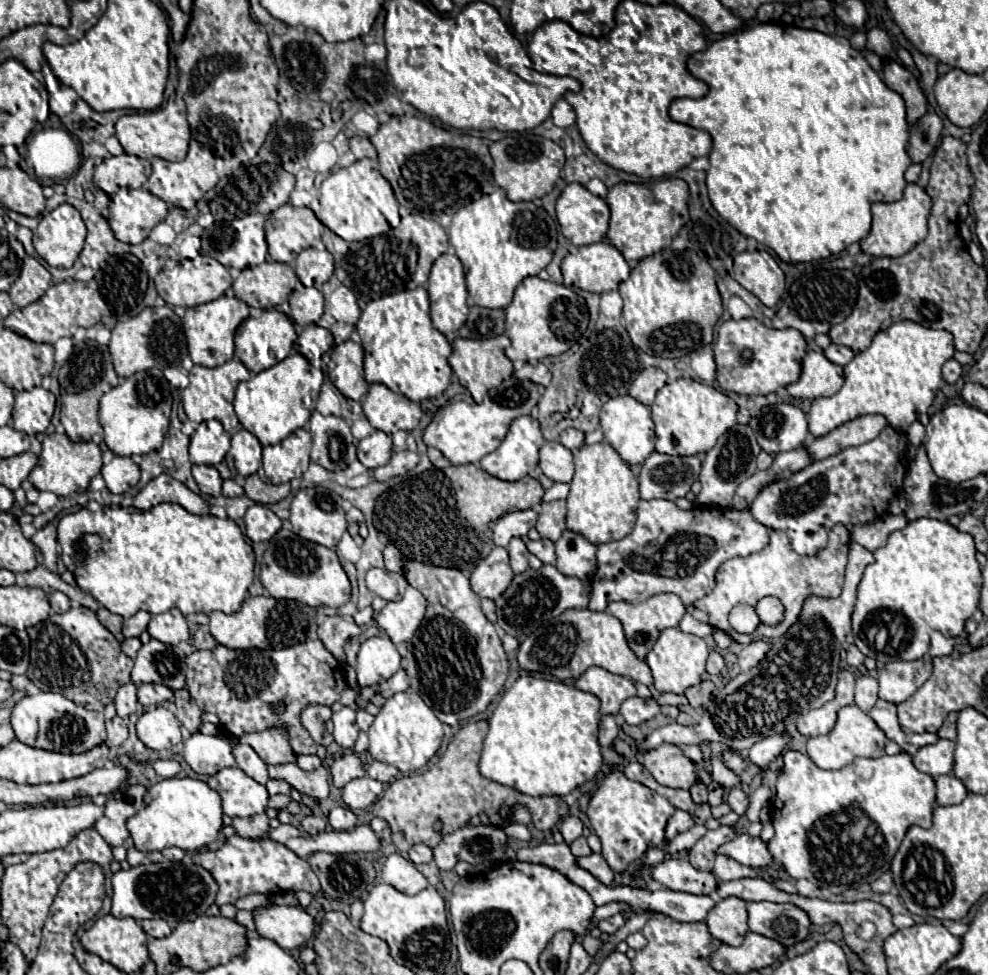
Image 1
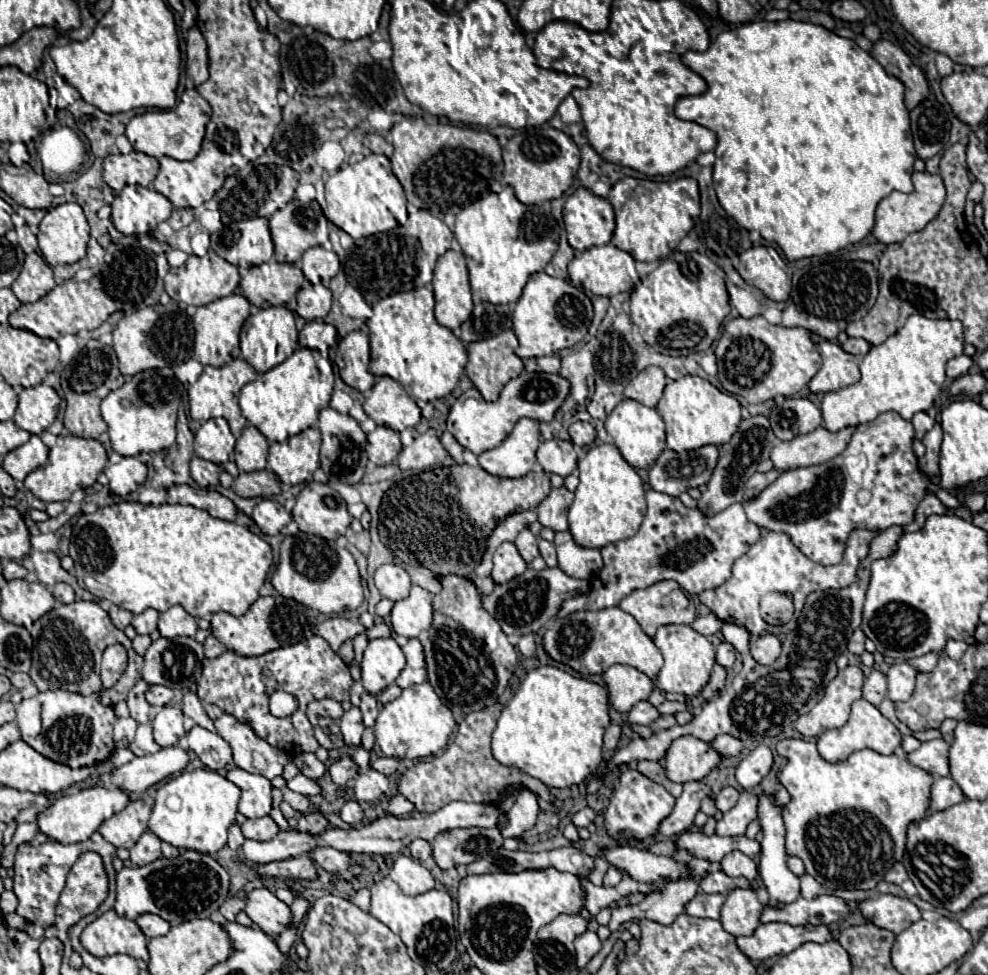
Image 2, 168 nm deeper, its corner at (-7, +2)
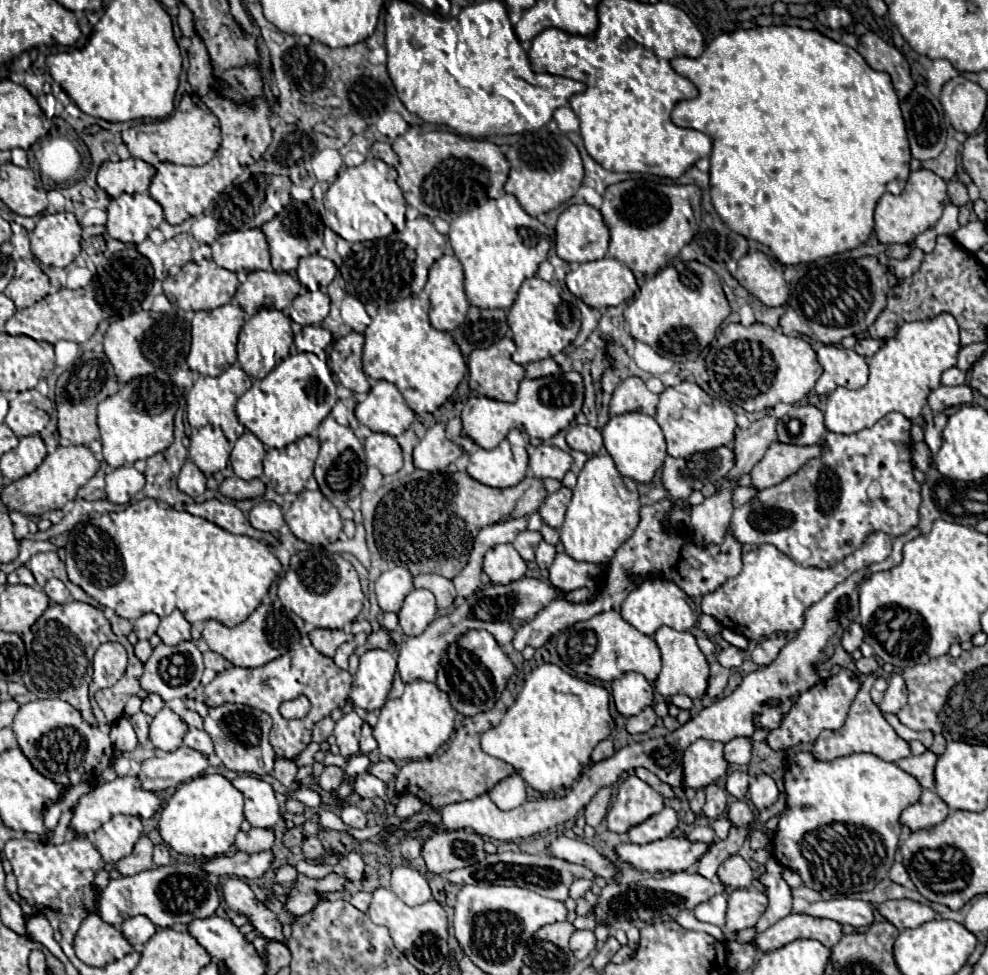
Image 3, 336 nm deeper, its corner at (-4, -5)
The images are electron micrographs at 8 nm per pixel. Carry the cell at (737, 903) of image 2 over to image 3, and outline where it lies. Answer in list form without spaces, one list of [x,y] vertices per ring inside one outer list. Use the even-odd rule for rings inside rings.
[[[734,890],[728,894],[728,910],[726,910],[726,924],[722,928],[726,942],[736,940],[736,932],[756,926],[758,918],[766,910],[766,894],[756,890]]]

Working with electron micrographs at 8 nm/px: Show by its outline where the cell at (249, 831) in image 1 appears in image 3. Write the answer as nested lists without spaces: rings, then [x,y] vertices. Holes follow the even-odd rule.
[[[250,828],[248,832],[238,832],[236,846],[248,854],[270,850],[274,846],[274,834],[268,828]]]

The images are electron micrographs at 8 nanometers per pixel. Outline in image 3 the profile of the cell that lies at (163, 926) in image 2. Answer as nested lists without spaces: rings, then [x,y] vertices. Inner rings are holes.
[[[136,916],[136,918],[128,918],[122,926],[120,926],[122,934],[126,936],[126,940],[134,946],[134,948],[142,948],[154,934],[156,934],[156,926],[144,918],[144,916]]]

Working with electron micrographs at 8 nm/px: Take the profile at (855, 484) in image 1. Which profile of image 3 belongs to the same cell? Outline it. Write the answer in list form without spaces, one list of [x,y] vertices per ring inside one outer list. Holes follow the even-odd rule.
[[[898,412],[886,414],[872,428],[864,428],[856,434],[834,434],[826,436],[826,450],[820,458],[806,462],[796,474],[784,482],[760,490],[756,498],[736,508],[730,520],[730,528],[742,544],[774,544],[780,552],[790,556],[788,536],[796,536],[802,548],[808,548],[808,558],[800,564],[812,568],[832,568],[842,562],[848,554],[862,546],[866,534],[884,532],[892,538],[906,534],[918,526],[920,506],[920,484],[914,480],[914,464],[910,458],[910,420]]]

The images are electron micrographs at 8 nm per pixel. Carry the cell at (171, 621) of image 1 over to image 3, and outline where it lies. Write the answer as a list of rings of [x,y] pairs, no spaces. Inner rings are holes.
[[[174,610],[170,616],[162,618],[160,628],[158,628],[156,634],[168,646],[178,646],[178,644],[182,644],[186,640],[192,640],[192,636],[190,636],[190,624],[180,614],[180,610]]]

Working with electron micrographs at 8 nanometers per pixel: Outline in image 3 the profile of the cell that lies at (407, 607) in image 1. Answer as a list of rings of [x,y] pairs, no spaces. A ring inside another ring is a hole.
[[[412,590],[404,598],[404,606],[398,612],[400,628],[406,636],[420,636],[426,626],[436,618],[436,600],[430,590]]]

